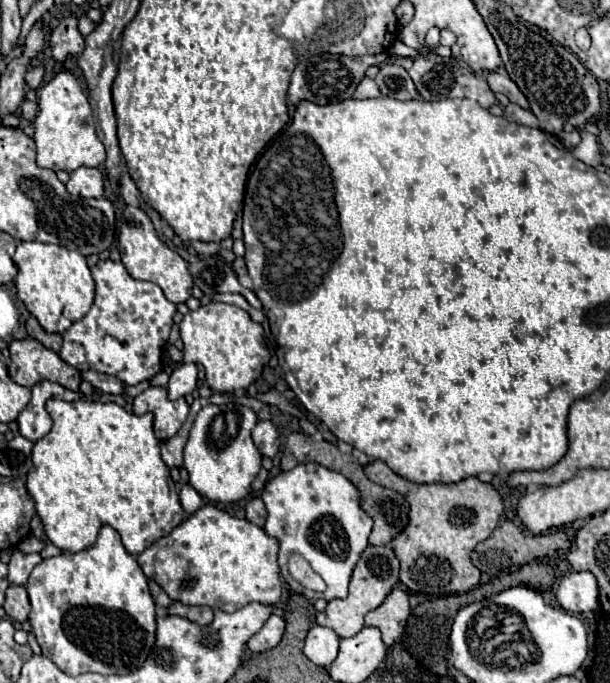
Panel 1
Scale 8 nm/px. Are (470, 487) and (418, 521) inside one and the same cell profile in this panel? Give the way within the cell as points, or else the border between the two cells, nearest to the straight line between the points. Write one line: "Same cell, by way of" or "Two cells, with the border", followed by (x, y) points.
Same cell, by way of (445, 510)

